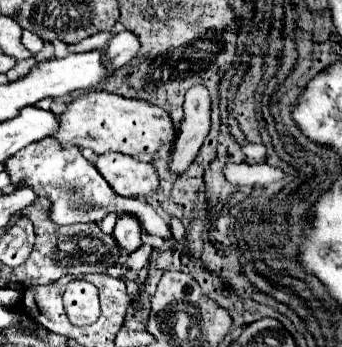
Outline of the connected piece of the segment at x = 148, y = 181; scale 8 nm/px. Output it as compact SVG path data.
M106 153L98 157L96 165L102 177L106 177L112 189L122 197L148 197L158 191L158 171L148 161L124 153Z

